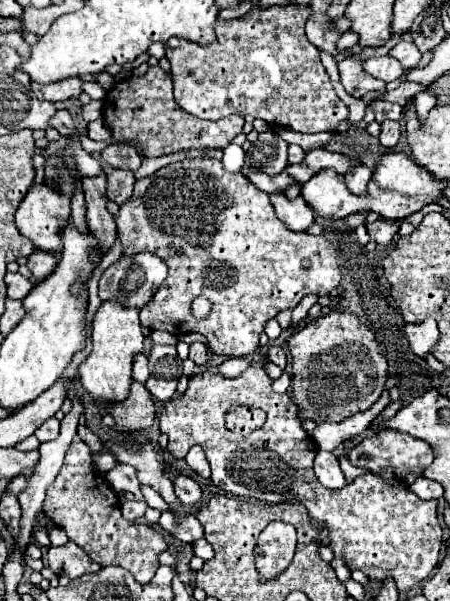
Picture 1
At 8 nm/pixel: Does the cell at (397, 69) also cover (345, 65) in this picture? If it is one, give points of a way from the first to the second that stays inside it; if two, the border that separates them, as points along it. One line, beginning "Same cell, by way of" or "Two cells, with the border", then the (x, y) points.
Two cells, with the border (386, 83), (384, 80), (375, 78), (372, 74), (365, 72), (363, 70), (363, 62), (367, 58), (381, 57), (389, 53)

